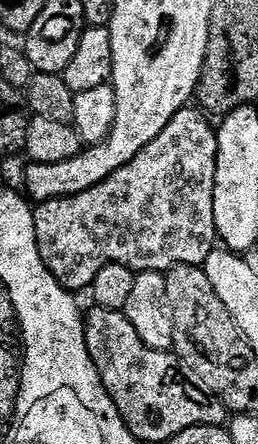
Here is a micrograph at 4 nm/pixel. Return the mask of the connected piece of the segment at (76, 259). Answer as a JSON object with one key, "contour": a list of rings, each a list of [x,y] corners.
{"contour":[[[192,109],[180,110],[174,116],[174,120],[170,120],[170,124],[166,124],[166,128],[162,128],[162,132],[158,132],[158,136],[154,136],[154,140],[150,140],[150,144],[146,144],[146,148],[142,148],[142,152],[138,152],[138,156],[134,156],[134,160],[130,160],[130,164],[118,168],[118,172],[114,172],[106,180],[102,180],[102,184],[94,184],[94,188],[86,188],[86,192],[78,192],[78,196],[66,196],[58,200],[39,203],[33,209],[32,215],[34,216],[34,232],[38,240],[38,252],[46,264],[46,268],[54,276],[54,280],[58,280],[58,284],[65,290],[87,291],[91,287],[92,281],[98,276],[98,272],[102,272],[102,268],[106,268],[115,262],[130,268],[133,272],[141,270],[167,272],[174,266],[203,266],[204,261],[210,256],[210,252],[217,249],[218,239],[216,225],[214,224],[214,172],[216,171],[216,157],[218,156],[218,140],[213,123],[211,126],[203,118],[205,115],[199,109],[196,109],[197,111]]]}

